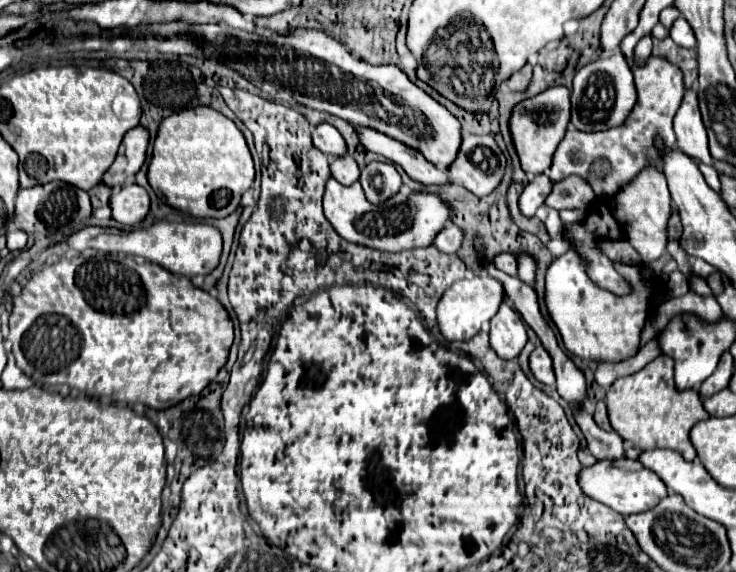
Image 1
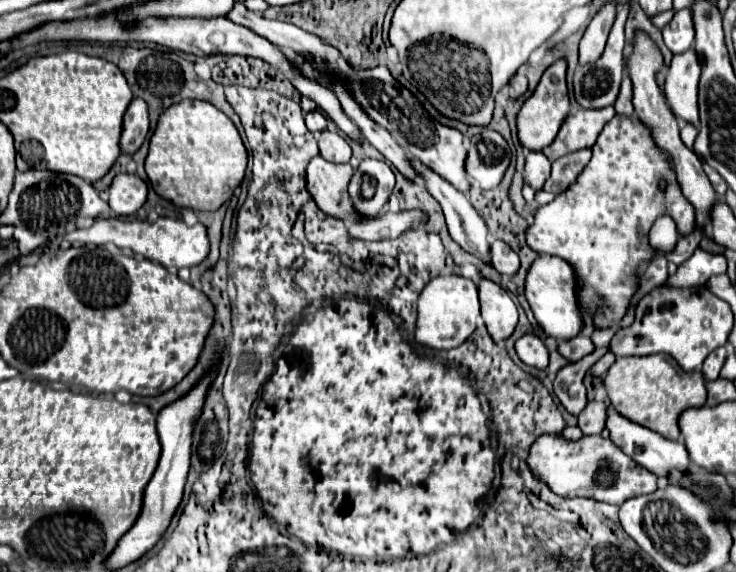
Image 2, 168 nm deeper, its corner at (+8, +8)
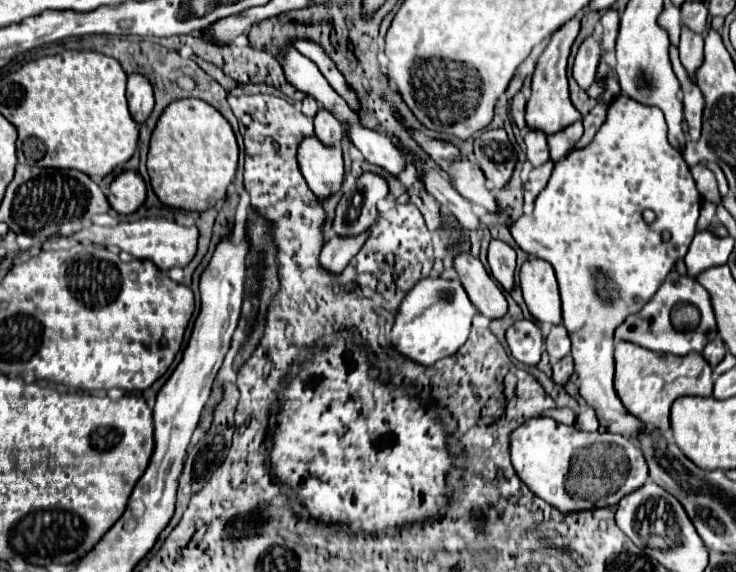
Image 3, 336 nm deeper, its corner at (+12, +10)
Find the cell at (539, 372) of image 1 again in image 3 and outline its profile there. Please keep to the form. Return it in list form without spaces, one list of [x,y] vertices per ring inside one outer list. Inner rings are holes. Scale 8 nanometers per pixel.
[[[516,320],[506,332],[506,342],[518,362],[526,366],[536,366],[540,362],[542,332],[532,320]]]

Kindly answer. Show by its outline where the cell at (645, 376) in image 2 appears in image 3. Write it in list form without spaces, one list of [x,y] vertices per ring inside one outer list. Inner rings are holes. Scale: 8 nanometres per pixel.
[[[616,344],[616,378],[614,388],[630,414],[644,424],[652,424],[660,430],[670,428],[670,406],[680,396],[712,396],[712,366],[702,354],[690,352],[688,356],[658,354],[638,344]]]

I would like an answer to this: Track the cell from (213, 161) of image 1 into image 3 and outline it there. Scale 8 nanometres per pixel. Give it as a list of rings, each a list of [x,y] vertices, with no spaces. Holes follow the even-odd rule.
[[[182,98],[172,102],[160,116],[148,150],[148,174],[154,194],[160,198],[162,204],[172,208],[184,208],[202,212],[208,210],[214,202],[226,196],[226,188],[236,174],[238,164],[238,144],[228,120],[210,104],[196,100],[196,98]]]

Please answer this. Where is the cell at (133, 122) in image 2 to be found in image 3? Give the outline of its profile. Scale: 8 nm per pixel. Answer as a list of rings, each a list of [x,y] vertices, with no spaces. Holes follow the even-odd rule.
[[[130,74],[126,98],[128,98],[130,114],[134,116],[136,122],[142,124],[154,108],[154,92],[152,92],[152,84],[148,84],[148,78],[140,74]]]

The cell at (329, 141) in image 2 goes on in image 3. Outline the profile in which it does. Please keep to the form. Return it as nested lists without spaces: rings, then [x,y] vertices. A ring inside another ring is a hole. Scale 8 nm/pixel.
[[[324,108],[318,110],[314,116],[314,132],[324,144],[338,144],[342,140],[342,124],[332,116],[332,112],[324,112]]]

